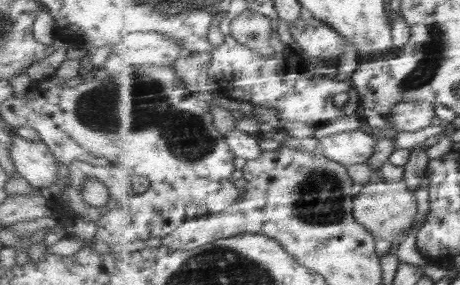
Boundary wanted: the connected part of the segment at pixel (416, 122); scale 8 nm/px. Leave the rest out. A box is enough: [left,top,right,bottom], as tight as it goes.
[386,101,436,132]

